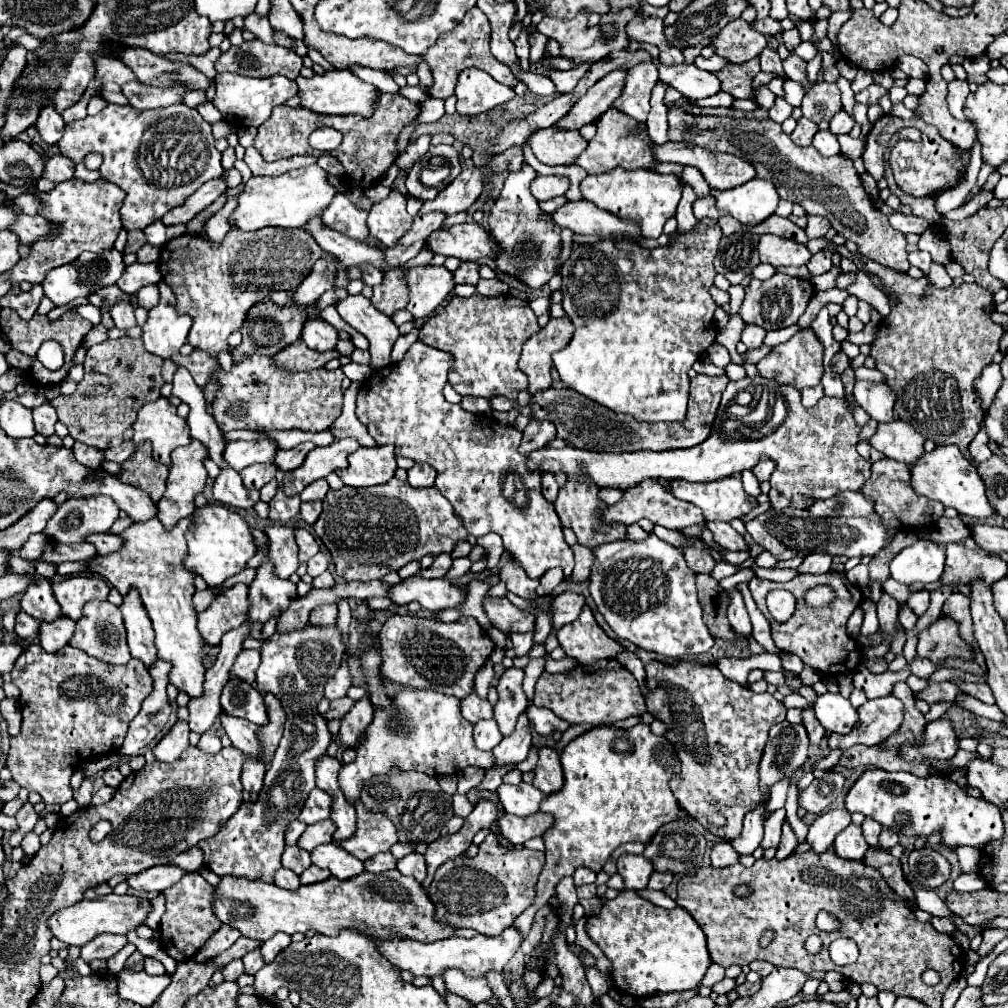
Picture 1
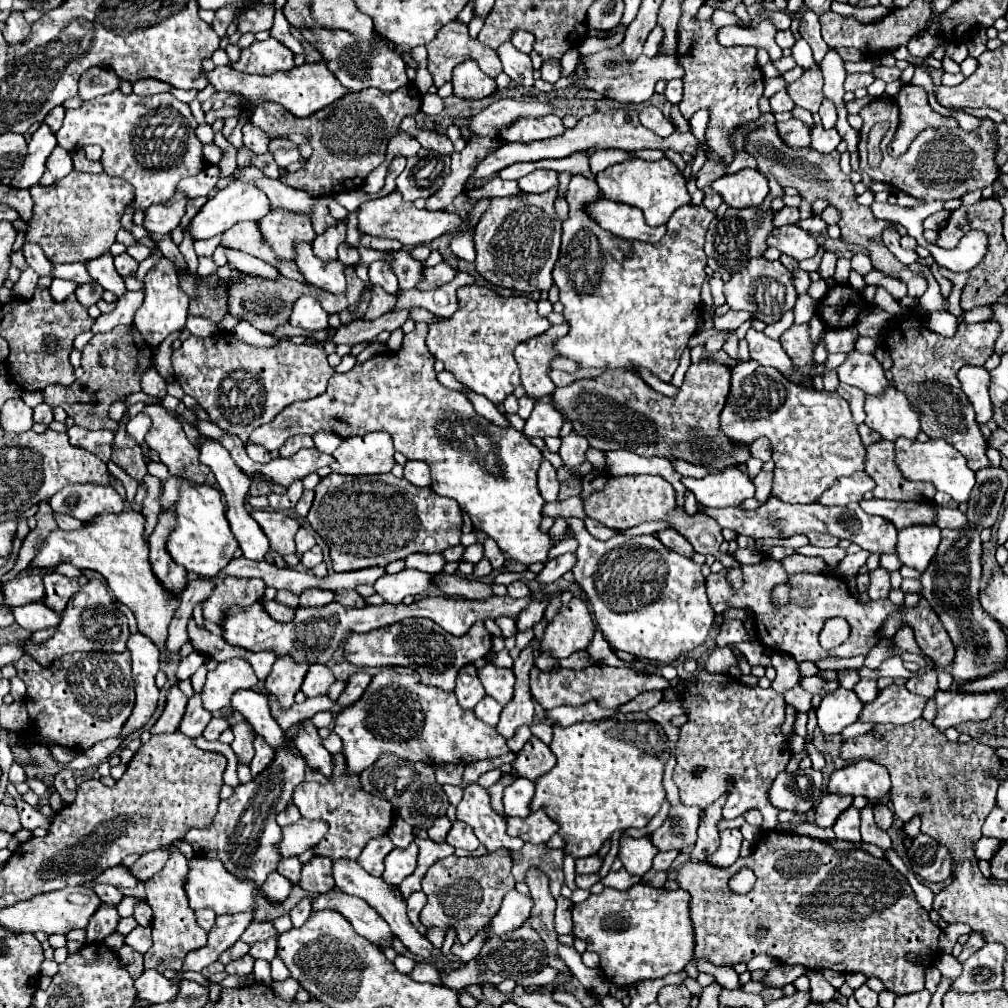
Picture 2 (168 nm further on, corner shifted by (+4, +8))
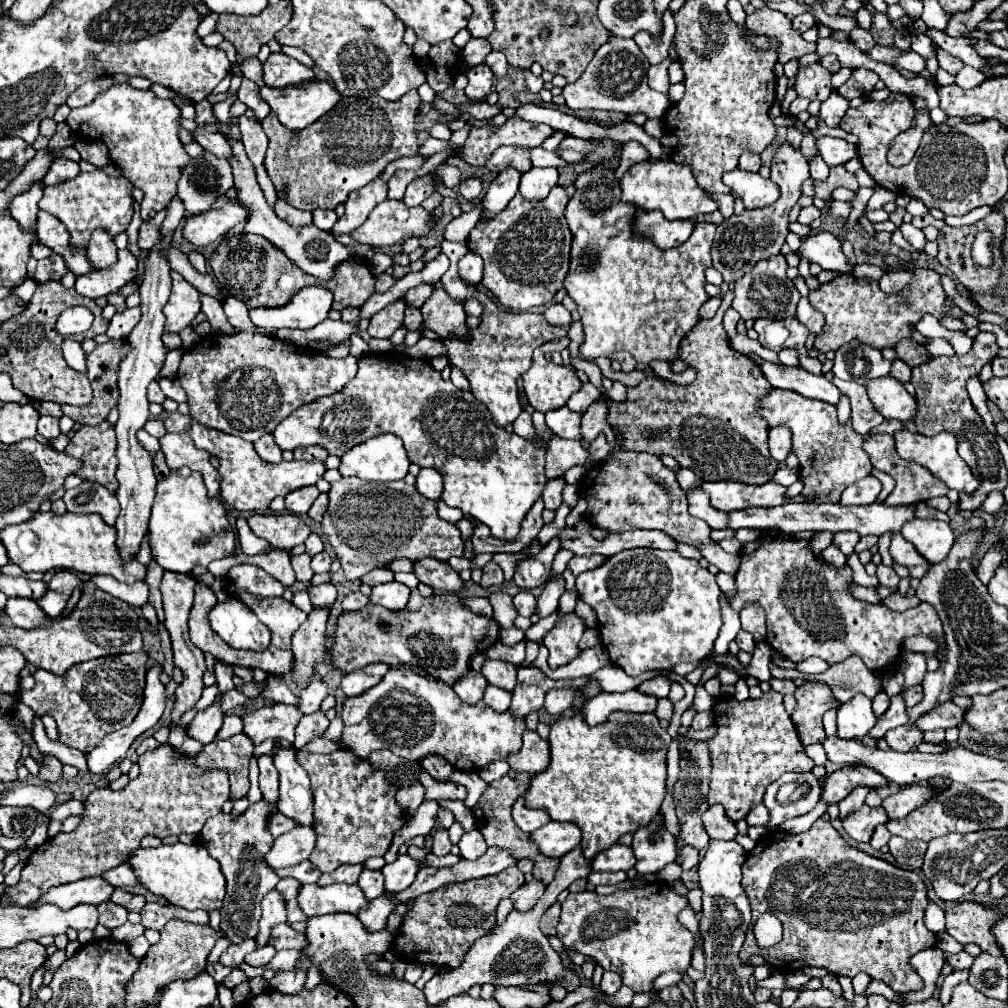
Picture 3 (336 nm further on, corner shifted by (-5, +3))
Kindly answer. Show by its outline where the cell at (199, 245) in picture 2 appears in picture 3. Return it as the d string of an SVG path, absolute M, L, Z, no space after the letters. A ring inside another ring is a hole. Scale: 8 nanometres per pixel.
M205 99L203 103L195 103L195 123L199 125L215 125L219 133L223 133L223 137L229 141L231 145L231 159L229 159L229 165L233 167L233 177L235 177L235 191L237 191L237 201L243 203L243 207L249 209L249 223L245 227L243 233L257 233L257 235L263 235L267 237L269 241L273 241L277 247L281 247L287 257L299 267L303 269L305 273L321 279L321 281L327 281L331 279L331 271L335 271L335 267L339 263L343 263L345 259L349 259L353 255L353 247L347 247L347 245L341 245L337 243L327 231L321 231L317 229L315 225L303 225L303 227L293 227L289 223L285 223L283 219L277 217L277 213L273 211L273 207L269 207L265 195L263 195L263 189L259 187L257 183L257 175L255 175L255 167L251 165L245 149L243 149L243 143L239 139L231 139L231 131L229 129L221 129L219 121L215 119L215 113L213 113L213 105Z

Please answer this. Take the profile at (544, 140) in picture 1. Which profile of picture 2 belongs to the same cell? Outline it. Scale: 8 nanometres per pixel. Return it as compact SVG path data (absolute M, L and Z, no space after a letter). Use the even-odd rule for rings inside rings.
M546 116L546 118L520 118L518 122L514 122L514 126L510 126L510 130L506 130L506 136L502 134L502 138L506 142L536 142L536 140L548 140L548 138L556 138L558 134L564 134L564 124L560 116Z

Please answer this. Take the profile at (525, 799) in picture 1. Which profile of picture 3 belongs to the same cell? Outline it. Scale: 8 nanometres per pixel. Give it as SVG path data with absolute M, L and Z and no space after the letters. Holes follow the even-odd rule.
M523 797L519 801L515 801L513 819L515 819L517 827L521 831L525 831L525 833L533 833L533 831L537 831L539 827L543 827L545 823L551 821L547 811L543 811L543 809L527 809L525 803L523 803Z

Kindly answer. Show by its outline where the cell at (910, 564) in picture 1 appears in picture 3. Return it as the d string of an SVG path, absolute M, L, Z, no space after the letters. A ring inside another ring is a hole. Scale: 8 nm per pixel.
M911 519L903 525L901 535L931 563L939 563L953 547L955 535L949 523L939 519Z

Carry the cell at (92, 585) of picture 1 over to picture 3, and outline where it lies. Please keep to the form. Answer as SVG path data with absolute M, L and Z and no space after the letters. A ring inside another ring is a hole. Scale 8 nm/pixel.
M55 571L47 585L47 593L41 599L37 599L37 605L43 611L47 611L47 617L51 617L51 619L59 617L67 605L67 599L71 597L73 589L79 583L81 583L81 579L73 571Z

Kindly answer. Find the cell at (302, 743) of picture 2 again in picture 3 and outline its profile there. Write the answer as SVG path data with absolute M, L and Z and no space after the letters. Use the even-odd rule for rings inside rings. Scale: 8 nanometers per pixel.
M317 711L317 713L311 713L311 715L303 715L301 721L297 723L293 747L295 749L301 749L309 739L321 737L325 733L327 725L329 725L329 719L325 717L323 711Z

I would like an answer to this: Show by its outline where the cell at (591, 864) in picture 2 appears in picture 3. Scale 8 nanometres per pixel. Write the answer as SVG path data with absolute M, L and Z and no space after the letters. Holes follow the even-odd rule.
M621 843L611 845L593 859L593 871L629 871L635 867L633 849Z

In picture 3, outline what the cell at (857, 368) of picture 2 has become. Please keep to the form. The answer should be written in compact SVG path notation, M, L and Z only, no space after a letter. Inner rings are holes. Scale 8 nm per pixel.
M851 339L835 351L833 373L843 381L855 381L867 385L871 379L887 377L891 361L881 355L879 349L863 343L861 339Z

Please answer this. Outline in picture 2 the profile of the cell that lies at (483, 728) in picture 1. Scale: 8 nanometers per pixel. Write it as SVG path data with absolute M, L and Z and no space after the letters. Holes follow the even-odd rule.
M486 696L476 708L474 708L474 714L478 720L482 720L484 724L488 726L496 726L498 724L498 718L500 718L500 706L498 702L494 702L490 696Z

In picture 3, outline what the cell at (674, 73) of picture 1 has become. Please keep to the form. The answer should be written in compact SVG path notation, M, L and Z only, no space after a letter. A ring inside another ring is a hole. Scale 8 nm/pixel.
M613 37L609 43L599 47L591 63L579 81L563 87L563 97L569 109L605 109L605 111L621 111L625 115L645 113L647 117L661 117L667 105L663 105L663 95L653 91L647 85L649 61L641 53L639 45L633 39Z

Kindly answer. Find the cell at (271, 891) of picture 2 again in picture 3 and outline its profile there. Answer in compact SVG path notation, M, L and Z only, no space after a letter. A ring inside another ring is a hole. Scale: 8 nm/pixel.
M273 889L271 893L267 893L261 901L261 919L259 919L259 933L255 937L257 947L263 947L269 943L269 935L271 929L277 923L285 921L285 907L283 907L283 897Z

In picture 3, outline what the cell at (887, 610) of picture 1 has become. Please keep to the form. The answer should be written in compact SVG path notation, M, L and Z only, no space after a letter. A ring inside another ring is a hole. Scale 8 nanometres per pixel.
M877 565L877 577L881 581L881 585L885 587L897 587L899 583L899 575L893 571L893 567L887 567L887 565Z

